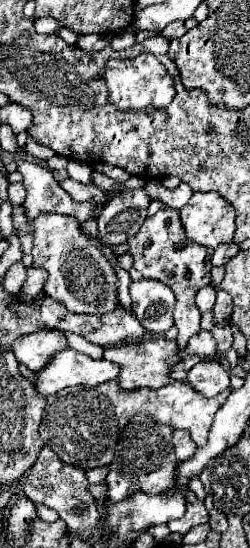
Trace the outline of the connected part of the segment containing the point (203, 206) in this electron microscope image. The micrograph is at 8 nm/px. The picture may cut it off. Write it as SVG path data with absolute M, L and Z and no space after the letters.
M214 191L194 193L190 203L182 207L180 219L188 239L208 249L234 241L234 207Z

